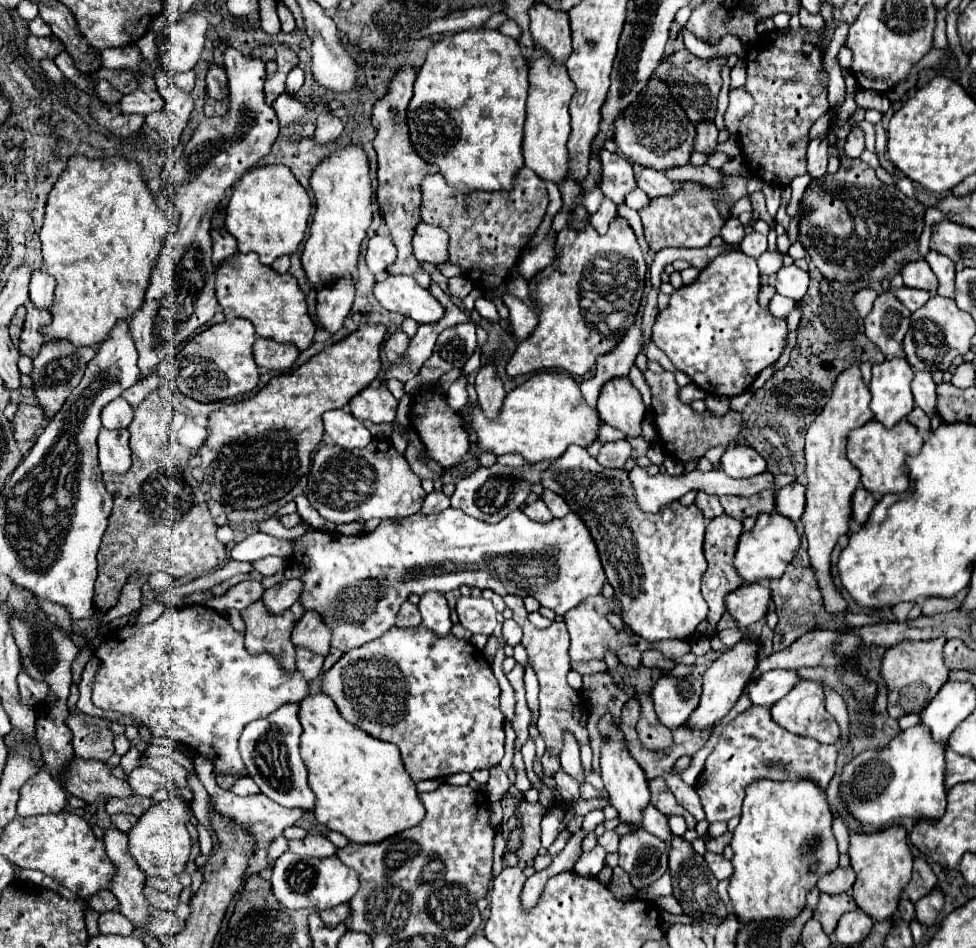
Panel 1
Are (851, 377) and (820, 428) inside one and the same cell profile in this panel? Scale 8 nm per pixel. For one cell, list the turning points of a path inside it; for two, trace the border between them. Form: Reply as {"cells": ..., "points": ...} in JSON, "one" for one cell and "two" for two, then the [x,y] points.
{"cells":"one","points":[[841,388]]}

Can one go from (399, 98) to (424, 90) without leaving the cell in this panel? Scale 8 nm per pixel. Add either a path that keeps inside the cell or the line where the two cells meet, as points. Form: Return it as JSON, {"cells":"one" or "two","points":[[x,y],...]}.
{"cells":"two","points":[[417,71],[413,87],[413,98],[409,103],[407,111],[407,123],[414,148],[429,163],[432,163],[437,170]]}

